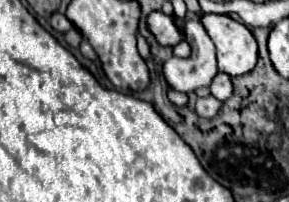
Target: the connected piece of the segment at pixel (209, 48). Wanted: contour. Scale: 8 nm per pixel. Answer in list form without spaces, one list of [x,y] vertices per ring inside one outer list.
[[[199,19],[185,21],[185,37],[193,41],[193,55],[189,59],[171,57],[163,65],[163,77],[167,85],[175,91],[189,93],[197,87],[209,85],[211,79],[217,75],[215,65],[215,45],[211,37],[205,33],[205,27]]]

